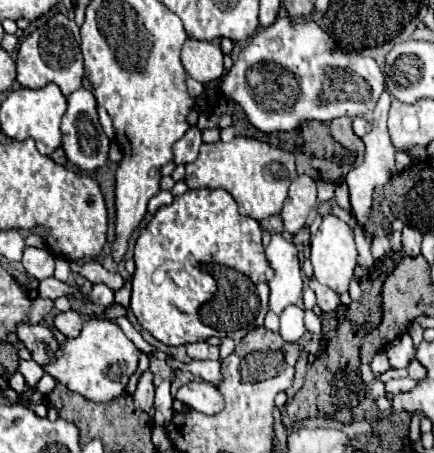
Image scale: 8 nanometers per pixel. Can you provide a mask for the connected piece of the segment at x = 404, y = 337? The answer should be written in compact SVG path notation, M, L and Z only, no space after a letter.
M402 334L395 338L385 350L392 370L406 368L410 360L416 356L412 338L408 334Z

